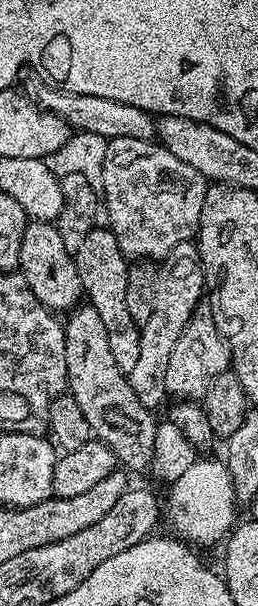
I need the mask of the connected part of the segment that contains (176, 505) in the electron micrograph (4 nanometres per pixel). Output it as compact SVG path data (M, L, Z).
M194 460L192 467L188 467L188 471L180 475L180 479L173 481L169 489L170 494L166 499L164 497L164 521L170 524L169 532L175 538L195 546L210 545L213 541L221 542L235 528L234 484L229 470L226 469L225 460Z

